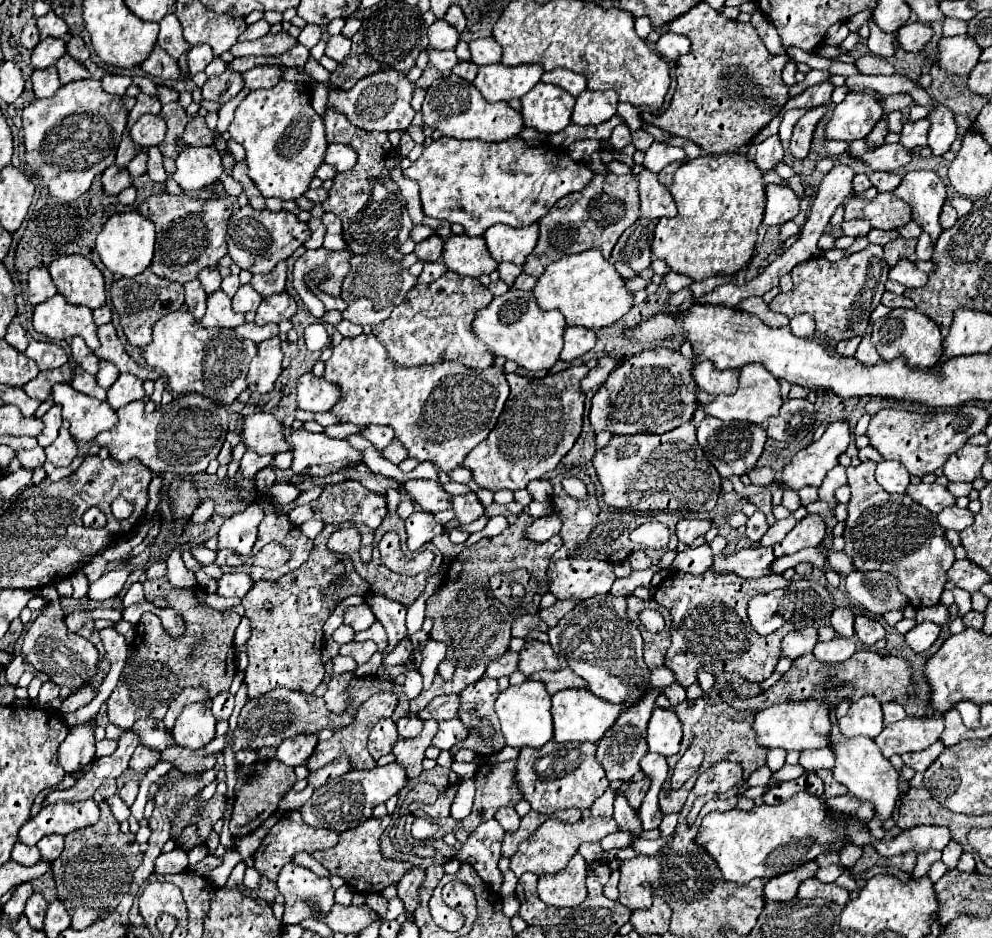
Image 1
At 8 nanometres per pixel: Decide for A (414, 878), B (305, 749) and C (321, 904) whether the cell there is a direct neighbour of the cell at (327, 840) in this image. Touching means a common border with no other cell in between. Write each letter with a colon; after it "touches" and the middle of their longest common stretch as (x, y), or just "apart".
A: apart
B: apart
C: touches (281, 870)

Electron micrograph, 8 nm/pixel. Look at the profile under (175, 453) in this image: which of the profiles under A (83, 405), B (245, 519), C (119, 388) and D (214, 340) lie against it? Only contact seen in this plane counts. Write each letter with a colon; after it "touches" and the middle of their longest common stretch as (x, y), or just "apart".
A: touches (108, 429)
B: apart
C: touches (128, 403)
D: touches (201, 395)

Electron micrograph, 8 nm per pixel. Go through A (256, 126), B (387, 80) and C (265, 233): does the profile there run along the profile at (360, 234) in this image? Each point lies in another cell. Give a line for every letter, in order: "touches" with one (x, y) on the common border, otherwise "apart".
A: touches (325, 130)
B: touches (353, 122)
C: apart

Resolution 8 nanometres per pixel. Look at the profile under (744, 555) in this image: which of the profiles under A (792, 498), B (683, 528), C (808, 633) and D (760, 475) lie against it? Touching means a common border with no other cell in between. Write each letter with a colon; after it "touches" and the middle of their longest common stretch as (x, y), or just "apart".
A: apart
B: apart
C: apart
D: apart

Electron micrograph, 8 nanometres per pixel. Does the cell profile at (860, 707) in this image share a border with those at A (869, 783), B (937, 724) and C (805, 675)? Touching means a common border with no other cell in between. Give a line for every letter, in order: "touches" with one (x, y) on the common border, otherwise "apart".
A: touches (856, 735)
B: touches (879, 732)
C: touches (866, 695)

